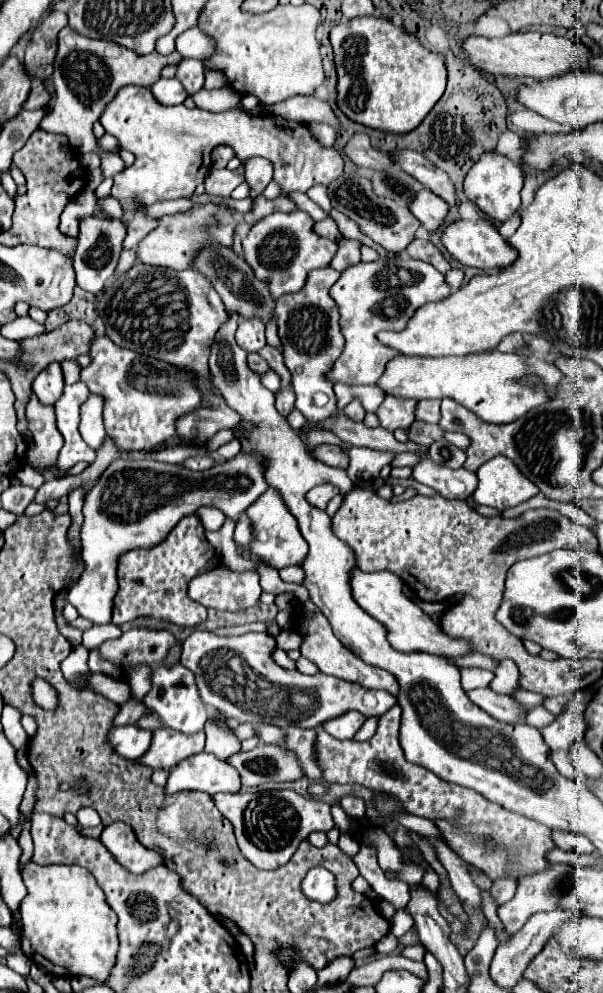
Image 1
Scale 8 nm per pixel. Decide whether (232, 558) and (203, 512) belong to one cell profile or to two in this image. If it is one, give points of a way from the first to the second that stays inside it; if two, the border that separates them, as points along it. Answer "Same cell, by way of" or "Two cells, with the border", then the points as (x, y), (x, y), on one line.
Two cells, with the border (205, 530), (208, 530), (210, 532), (216, 532), (221, 530), (227, 518)

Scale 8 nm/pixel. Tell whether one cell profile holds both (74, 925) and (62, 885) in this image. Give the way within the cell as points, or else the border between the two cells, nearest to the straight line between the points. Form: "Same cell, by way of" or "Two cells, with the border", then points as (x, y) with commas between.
Same cell, by way of (64, 906)

